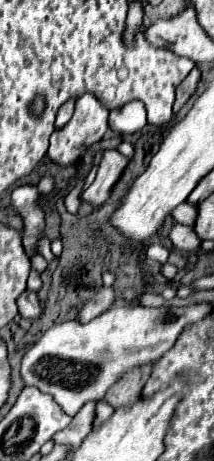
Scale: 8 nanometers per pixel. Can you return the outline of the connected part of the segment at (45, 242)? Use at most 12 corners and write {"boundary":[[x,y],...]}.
{"boundary":[[47,234],[37,240],[37,254],[53,260],[51,240]]}

